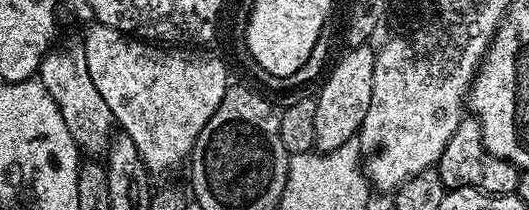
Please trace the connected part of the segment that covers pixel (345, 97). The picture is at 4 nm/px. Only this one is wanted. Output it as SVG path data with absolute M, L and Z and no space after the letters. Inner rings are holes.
M351 49L344 51L340 64L328 75L320 95L316 99L316 127L314 130L314 143L317 143L321 152L333 151L344 143L353 142L354 136L359 132L361 123L366 117L371 101L370 75L374 67L368 67L368 59L358 59Z

